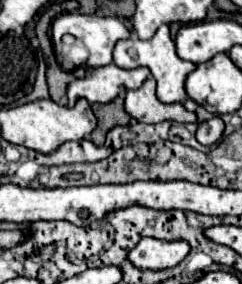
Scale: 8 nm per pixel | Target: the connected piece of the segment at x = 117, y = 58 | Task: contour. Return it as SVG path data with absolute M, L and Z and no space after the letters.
M166 24L160 26L158 32L154 34L154 38L150 38L150 40L138 40L138 38L120 40L114 48L114 64L124 70L130 70L136 66L150 68L152 76L158 82L158 100L164 104L184 102L188 98L188 94L184 90L184 82L186 82L186 76L196 68L192 62L186 62L176 54L176 48L174 48L174 42L170 38L170 30Z

